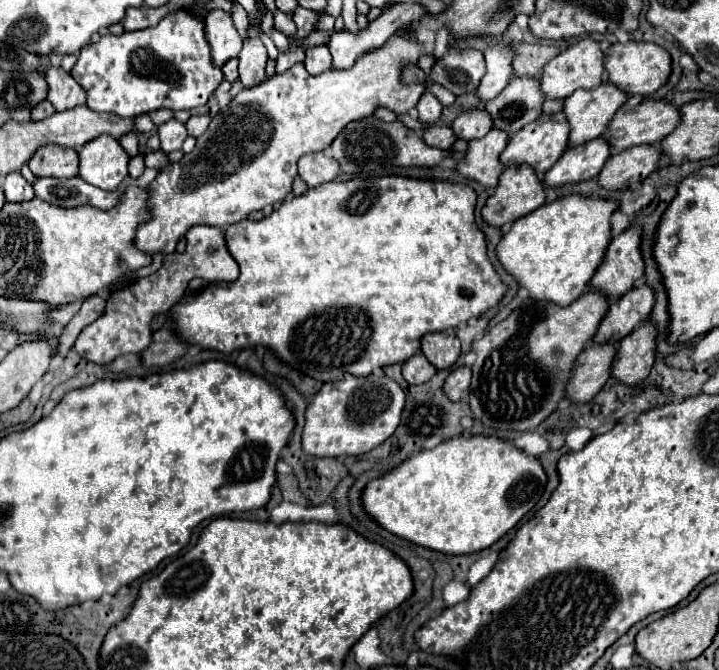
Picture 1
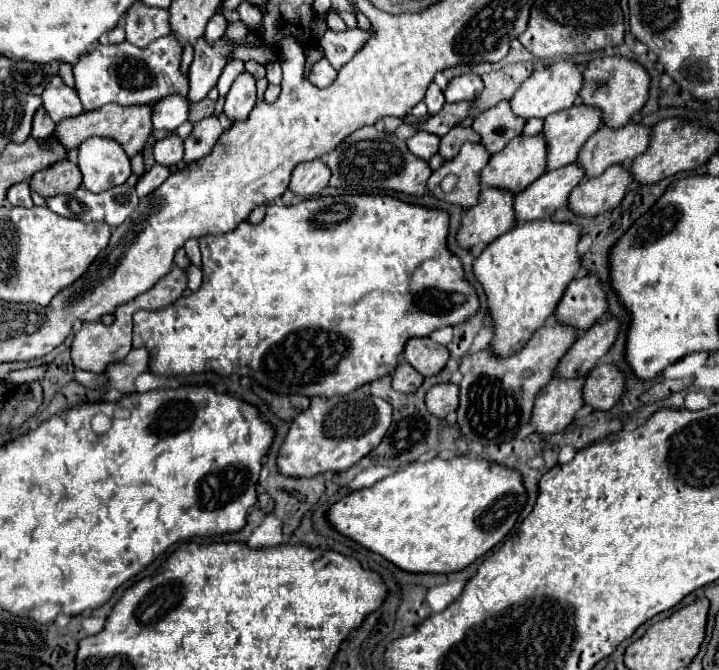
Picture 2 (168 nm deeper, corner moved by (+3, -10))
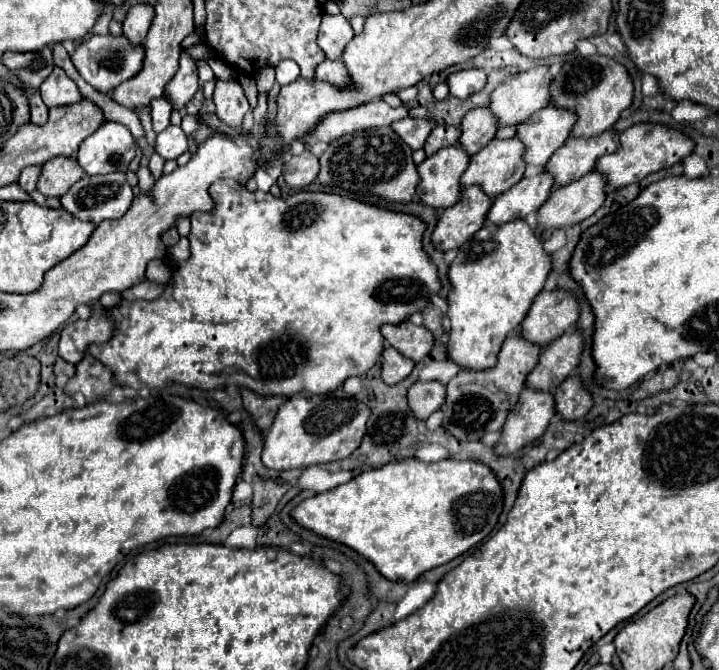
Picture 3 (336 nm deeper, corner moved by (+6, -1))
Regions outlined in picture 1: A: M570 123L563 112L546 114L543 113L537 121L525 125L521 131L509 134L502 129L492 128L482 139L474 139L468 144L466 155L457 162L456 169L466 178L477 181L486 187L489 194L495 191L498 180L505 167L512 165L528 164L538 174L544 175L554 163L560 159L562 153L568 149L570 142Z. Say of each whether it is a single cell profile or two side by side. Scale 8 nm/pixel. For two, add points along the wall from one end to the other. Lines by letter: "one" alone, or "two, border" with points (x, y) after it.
A: two, border (511, 134), (508, 143), (500, 154), (500, 161), (504, 167)

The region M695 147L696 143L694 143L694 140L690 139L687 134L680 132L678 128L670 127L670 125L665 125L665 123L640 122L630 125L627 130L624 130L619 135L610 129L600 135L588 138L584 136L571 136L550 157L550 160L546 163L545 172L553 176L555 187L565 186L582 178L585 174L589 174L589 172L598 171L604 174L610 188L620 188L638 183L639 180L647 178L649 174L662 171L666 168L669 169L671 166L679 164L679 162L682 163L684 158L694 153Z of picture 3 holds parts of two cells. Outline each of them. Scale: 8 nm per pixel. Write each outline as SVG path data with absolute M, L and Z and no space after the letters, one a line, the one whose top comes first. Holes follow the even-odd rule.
M654 122L630 125L627 130L619 134L618 141L617 150L613 154L602 155L595 166L595 171L604 174L610 188L638 183L639 180L647 178L649 174L669 169L679 162L682 163L684 158L694 153L696 147L694 140L680 132L678 128Z
M610 129L591 137L571 136L554 152L546 163L555 187L565 186L595 171L596 162L605 154L613 154L619 147L618 134Z

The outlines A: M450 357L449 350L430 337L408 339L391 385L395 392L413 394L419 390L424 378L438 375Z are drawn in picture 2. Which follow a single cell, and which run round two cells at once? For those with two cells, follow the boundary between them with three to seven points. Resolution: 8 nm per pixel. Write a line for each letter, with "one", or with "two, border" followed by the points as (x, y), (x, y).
A: two, border (401, 358), (404, 358), (424, 377)

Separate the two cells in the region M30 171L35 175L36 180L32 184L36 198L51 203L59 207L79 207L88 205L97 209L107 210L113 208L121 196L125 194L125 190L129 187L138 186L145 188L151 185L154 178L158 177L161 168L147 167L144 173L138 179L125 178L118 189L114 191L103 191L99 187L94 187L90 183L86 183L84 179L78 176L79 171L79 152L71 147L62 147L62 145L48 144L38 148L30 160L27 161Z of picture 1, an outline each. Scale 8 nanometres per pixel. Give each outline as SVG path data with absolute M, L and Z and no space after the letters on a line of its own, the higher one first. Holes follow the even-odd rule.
M43 145L27 164L35 177L74 177L78 176L79 152L62 145Z
M147 167L138 179L125 178L118 189L114 191L103 191L86 183L79 176L69 178L36 177L32 188L36 198L59 207L79 207L88 205L97 209L107 210L113 208L125 190L129 187L138 186L145 188L151 185L154 178L158 177L161 168Z

